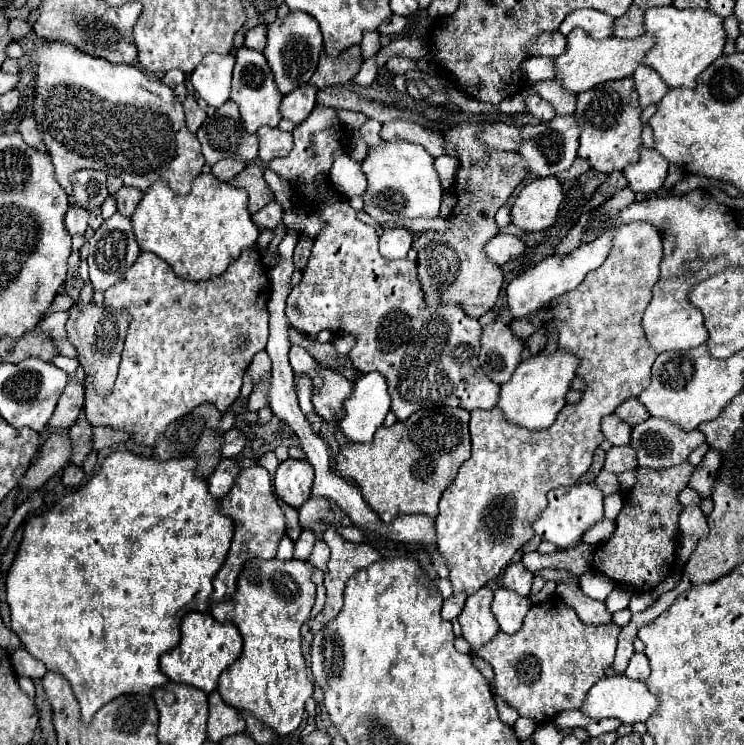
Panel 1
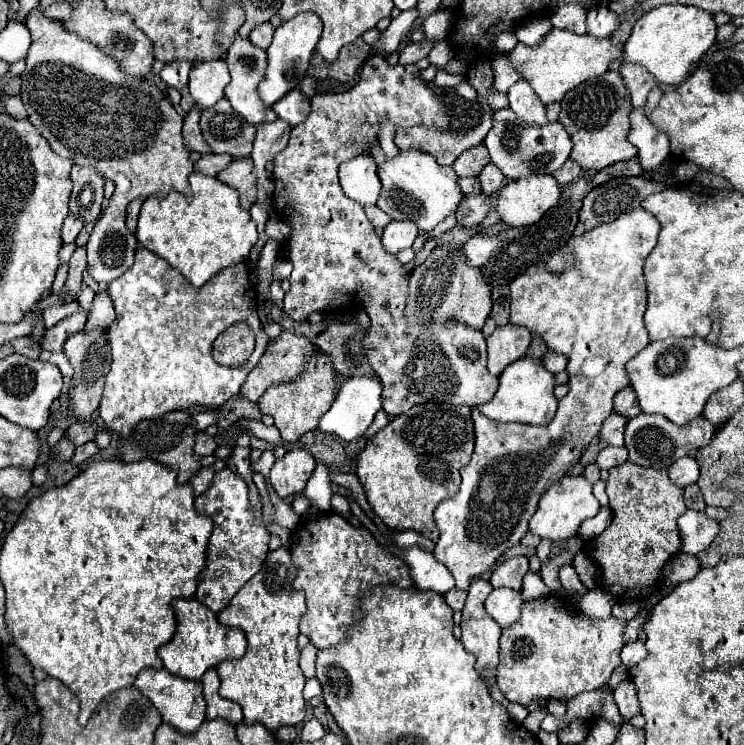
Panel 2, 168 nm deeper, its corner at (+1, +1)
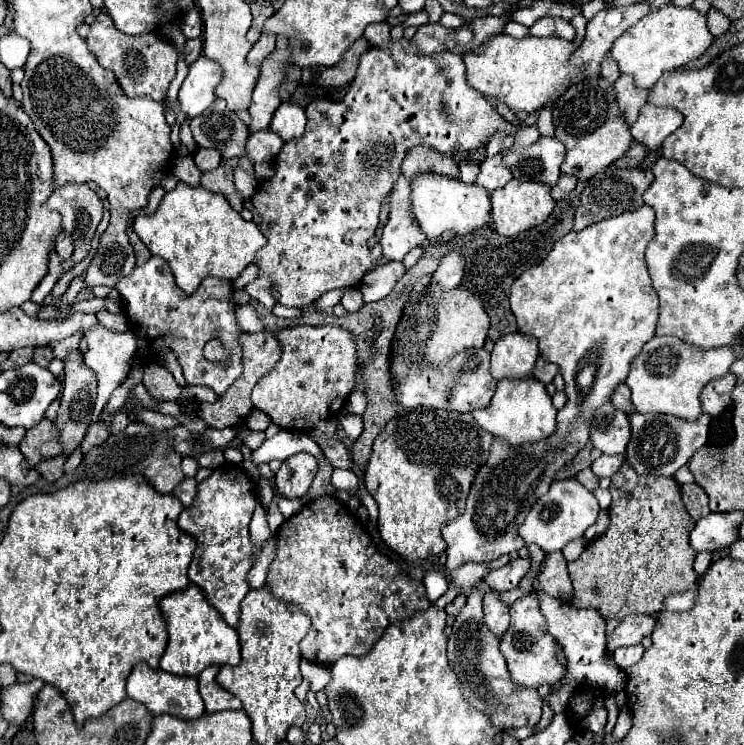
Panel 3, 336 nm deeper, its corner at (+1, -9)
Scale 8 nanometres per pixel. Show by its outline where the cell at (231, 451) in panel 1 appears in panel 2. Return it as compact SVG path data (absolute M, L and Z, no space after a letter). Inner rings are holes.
M205 431L195 433L195 447L193 447L195 455L199 455L199 457L203 457L203 455L213 455L215 449L217 449L217 441L215 441L215 437L205 435Z

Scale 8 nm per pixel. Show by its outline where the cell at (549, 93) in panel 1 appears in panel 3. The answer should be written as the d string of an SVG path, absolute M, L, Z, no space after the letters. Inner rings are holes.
M541 109L539 111L539 119L537 119L537 129L543 137L549 137L555 133L555 127L553 127L553 121L551 121L551 111L549 109Z

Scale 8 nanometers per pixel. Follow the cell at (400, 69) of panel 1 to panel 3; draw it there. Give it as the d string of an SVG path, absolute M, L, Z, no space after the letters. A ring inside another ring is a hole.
M439 23L421 25L413 37L419 55L435 55L447 49L453 49L453 29L445 29Z

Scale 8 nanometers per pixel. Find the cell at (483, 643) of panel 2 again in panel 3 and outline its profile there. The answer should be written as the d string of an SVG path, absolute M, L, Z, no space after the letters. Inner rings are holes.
M471 589L465 607L453 623L453 633L449 637L447 657L457 675L463 681L463 695L471 707L491 717L493 725L499 729L507 727L535 727L541 719L541 697L535 689L517 687L509 679L505 657L499 651L499 637L493 635L483 625L483 591Z

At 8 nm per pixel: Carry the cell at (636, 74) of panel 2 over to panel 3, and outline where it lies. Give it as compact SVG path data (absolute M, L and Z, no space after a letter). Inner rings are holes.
M621 75L617 81L615 81L615 93L617 93L617 103L619 103L619 109L623 111L623 117L627 121L627 125L633 125L641 107L645 105L647 101L647 93L645 89L639 89L635 83L633 83L633 77L629 75Z

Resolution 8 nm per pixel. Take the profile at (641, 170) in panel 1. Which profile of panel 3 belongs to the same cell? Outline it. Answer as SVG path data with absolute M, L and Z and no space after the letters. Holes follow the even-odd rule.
M649 103L641 109L637 121L631 125L631 135L637 143L645 145L647 151L657 151L663 147L665 137L669 137L675 129L679 129L683 117L675 109L659 109Z

